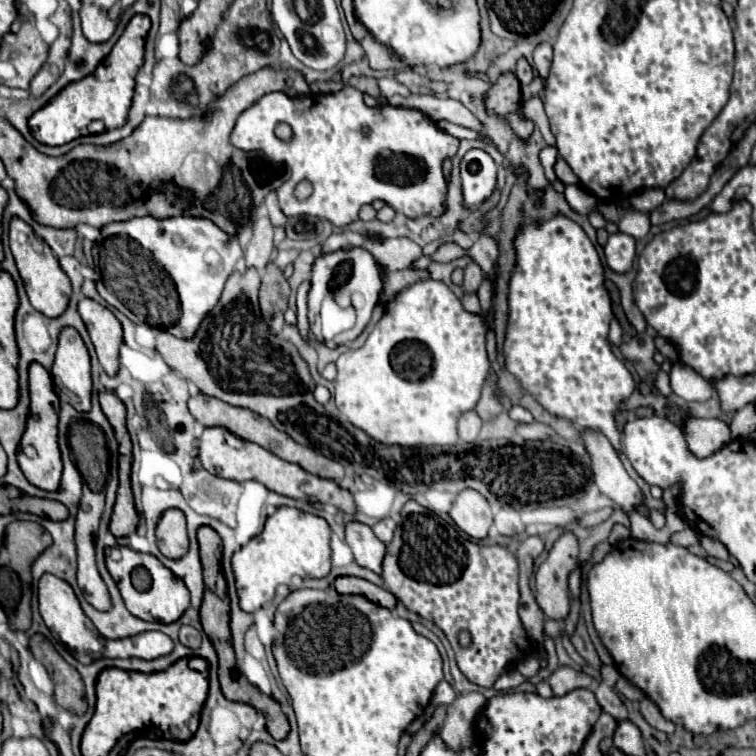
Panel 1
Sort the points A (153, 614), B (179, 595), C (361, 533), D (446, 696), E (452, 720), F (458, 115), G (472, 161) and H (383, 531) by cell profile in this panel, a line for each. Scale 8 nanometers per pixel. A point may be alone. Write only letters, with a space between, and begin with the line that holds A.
A B
C
D
E
F
G
H

